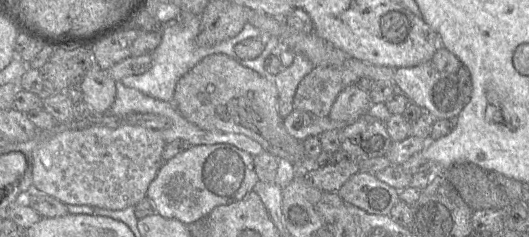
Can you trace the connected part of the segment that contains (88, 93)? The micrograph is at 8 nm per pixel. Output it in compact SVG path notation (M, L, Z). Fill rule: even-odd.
M94 59L93 66L86 72L83 80L81 81L81 87L83 92L83 101L86 102L95 113L106 114L110 111L110 108L116 98L116 81L108 74L107 70L103 70L94 64Z

